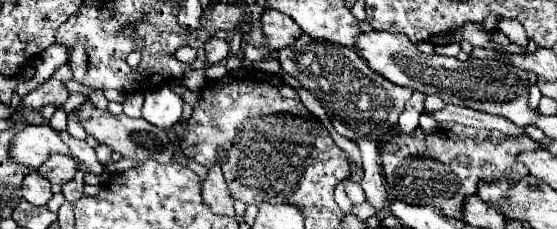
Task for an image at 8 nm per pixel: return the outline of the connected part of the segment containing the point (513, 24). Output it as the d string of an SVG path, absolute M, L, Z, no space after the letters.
M500 19L500 23L498 23L498 31L506 33L508 39L510 39L512 43L528 45L528 35L526 35L526 31L522 29L520 21L514 21L514 19Z

